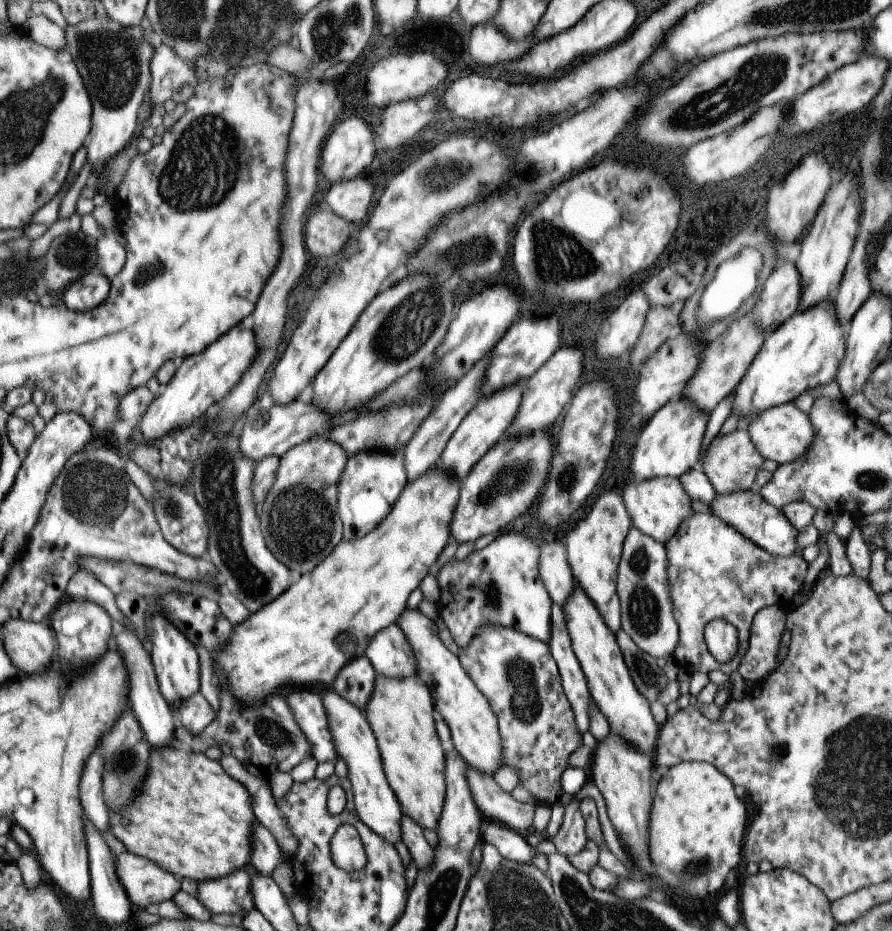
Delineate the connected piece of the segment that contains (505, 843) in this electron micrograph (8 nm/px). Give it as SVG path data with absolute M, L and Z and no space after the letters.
M481 818L479 823L481 842L492 844L503 858L518 863L531 863L536 852L517 832L488 819Z

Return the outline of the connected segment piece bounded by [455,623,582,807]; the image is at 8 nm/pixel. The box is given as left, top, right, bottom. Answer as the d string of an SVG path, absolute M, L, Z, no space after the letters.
M485 623L476 630L467 646L458 647L455 656L496 716L502 746L500 766L509 766L517 772L517 786L525 789L530 798L536 800L537 805L552 806L563 793L559 778L567 766L568 756L581 746L582 738L548 646L514 628Z

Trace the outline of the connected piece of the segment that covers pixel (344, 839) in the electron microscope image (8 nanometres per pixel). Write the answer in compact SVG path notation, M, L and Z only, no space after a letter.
M341 825L329 841L330 857L333 864L345 872L360 871L366 858L362 844L352 825Z

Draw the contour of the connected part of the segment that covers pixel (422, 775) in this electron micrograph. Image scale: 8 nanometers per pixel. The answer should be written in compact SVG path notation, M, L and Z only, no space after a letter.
M377 674L363 710L376 740L385 780L400 804L400 811L413 819L417 826L429 830L434 830L436 827L445 794L445 757L439 745L439 738L435 734L433 710L425 680L422 681L417 675L389 678Z

